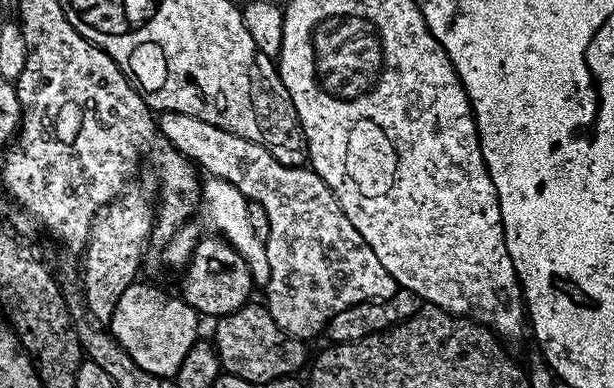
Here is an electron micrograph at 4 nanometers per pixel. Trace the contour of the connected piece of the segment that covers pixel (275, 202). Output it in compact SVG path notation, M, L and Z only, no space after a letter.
M159 112L156 120L165 144L171 145L177 153L183 153L201 170L207 169L205 172L209 176L224 179L232 187L236 187L236 191L246 196L247 202L260 203L260 207L268 211L270 238L265 243L270 278L264 286L264 304L287 337L307 339L313 333L321 334L332 315L336 315L336 311L344 311L344 307L352 307L365 301L383 301L400 288L392 275L384 271L384 263L376 259L376 251L372 251L372 247L364 243L360 231L352 227L352 219L344 215L334 192L313 169L280 163L267 149L260 147L260 143L252 143L252 139L244 139L212 123L204 123L204 119L196 119L192 115Z

